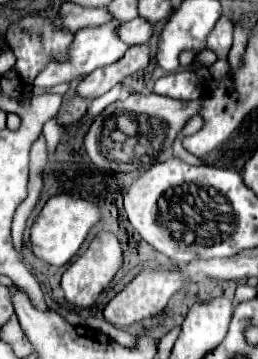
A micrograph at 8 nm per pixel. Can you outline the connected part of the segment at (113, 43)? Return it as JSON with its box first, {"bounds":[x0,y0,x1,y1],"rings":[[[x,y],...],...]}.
{"bounds":[36,20,130,88],"rings":[[[112,20],[108,24],[102,24],[102,26],[88,26],[88,28],[82,28],[76,32],[74,36],[74,42],[72,42],[72,52],[70,52],[70,60],[64,62],[62,66],[46,66],[44,72],[40,72],[40,76],[36,78],[38,84],[42,84],[42,88],[52,88],[56,84],[62,84],[62,82],[72,82],[74,78],[84,78],[88,76],[90,72],[94,72],[96,68],[102,68],[102,66],[108,66],[108,64],[114,64],[118,62],[126,50],[130,48],[126,42],[120,40],[118,36],[118,28],[120,28],[122,22],[118,20]]]}

